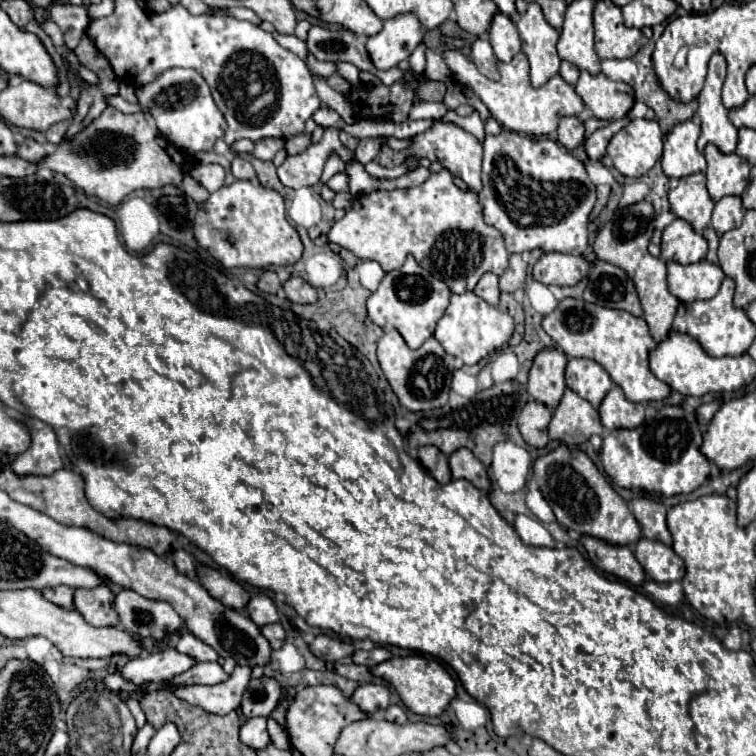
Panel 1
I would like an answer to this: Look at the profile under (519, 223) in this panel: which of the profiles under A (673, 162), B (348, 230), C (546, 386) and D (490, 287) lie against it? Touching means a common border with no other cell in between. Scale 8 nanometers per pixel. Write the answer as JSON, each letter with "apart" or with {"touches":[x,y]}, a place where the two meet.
{"A":"apart","B":{"touches":[492,225]},"C":"apart","D":"apart"}

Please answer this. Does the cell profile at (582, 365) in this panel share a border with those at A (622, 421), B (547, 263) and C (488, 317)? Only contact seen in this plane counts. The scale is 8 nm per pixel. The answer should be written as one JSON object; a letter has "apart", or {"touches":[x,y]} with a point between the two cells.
{"A":{"touches":[604,396]},"B":"apart","C":"apart"}

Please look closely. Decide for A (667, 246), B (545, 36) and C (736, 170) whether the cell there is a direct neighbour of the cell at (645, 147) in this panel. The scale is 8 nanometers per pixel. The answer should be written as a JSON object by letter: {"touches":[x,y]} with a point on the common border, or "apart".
{"A":"apart","B":"apart","C":"apart"}

